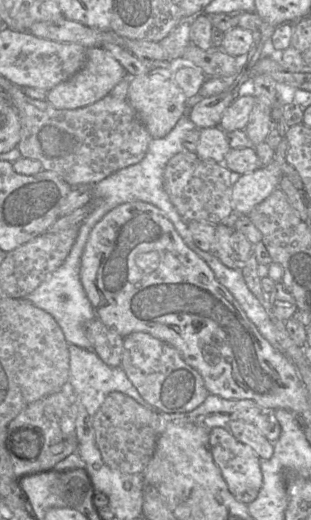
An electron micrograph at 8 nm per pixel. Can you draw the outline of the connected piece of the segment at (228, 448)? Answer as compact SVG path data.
M228 427L210 432L210 446L230 492L241 502L253 502L263 485L261 458L247 444L239 442Z

